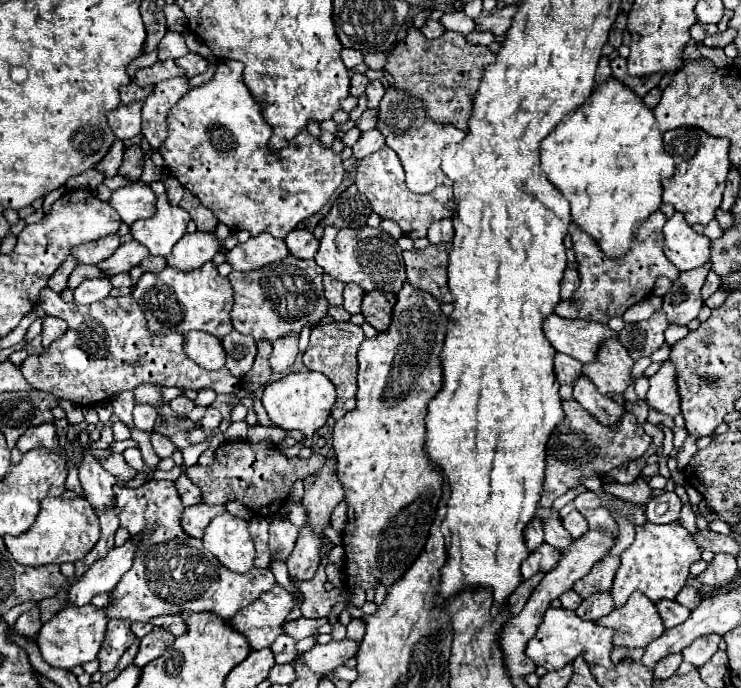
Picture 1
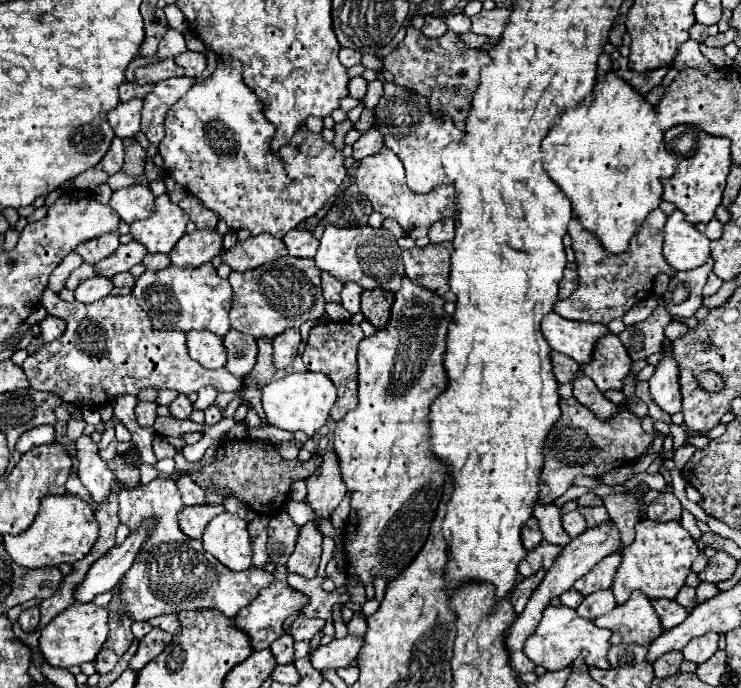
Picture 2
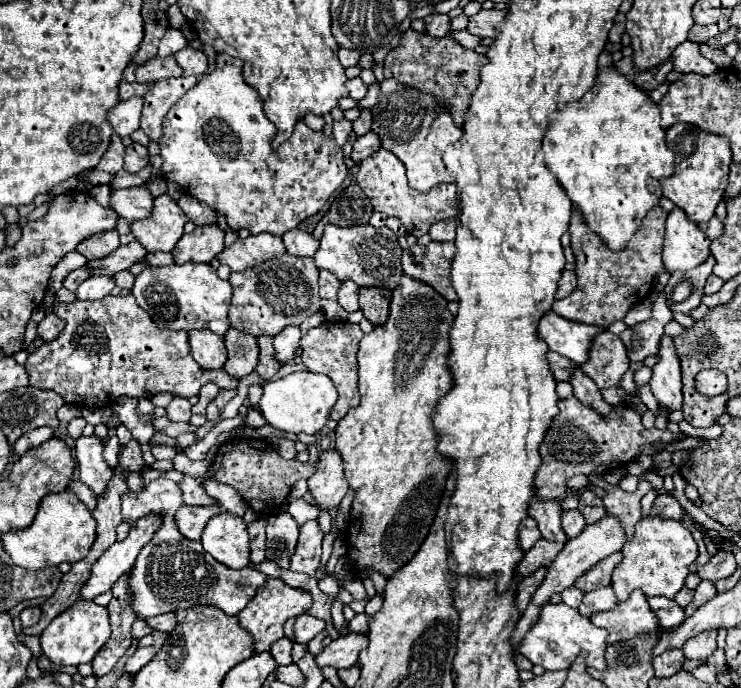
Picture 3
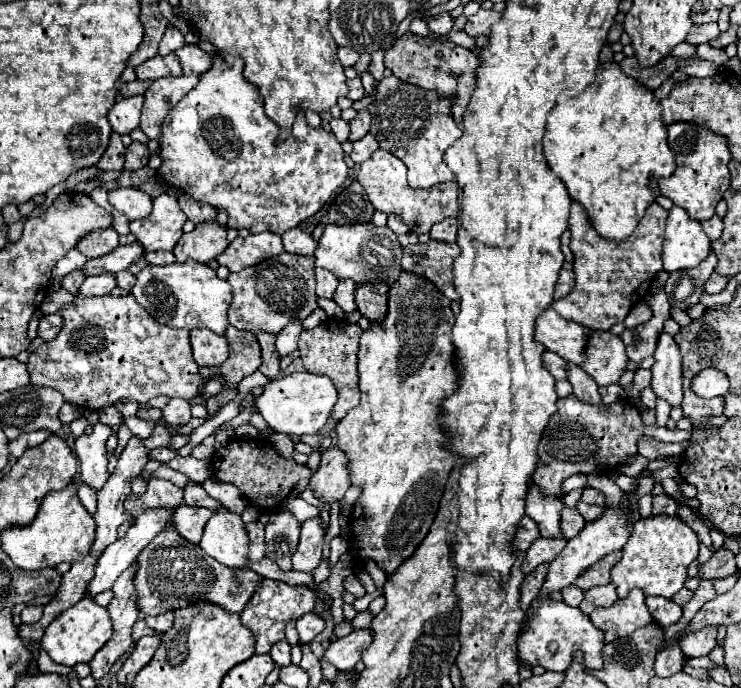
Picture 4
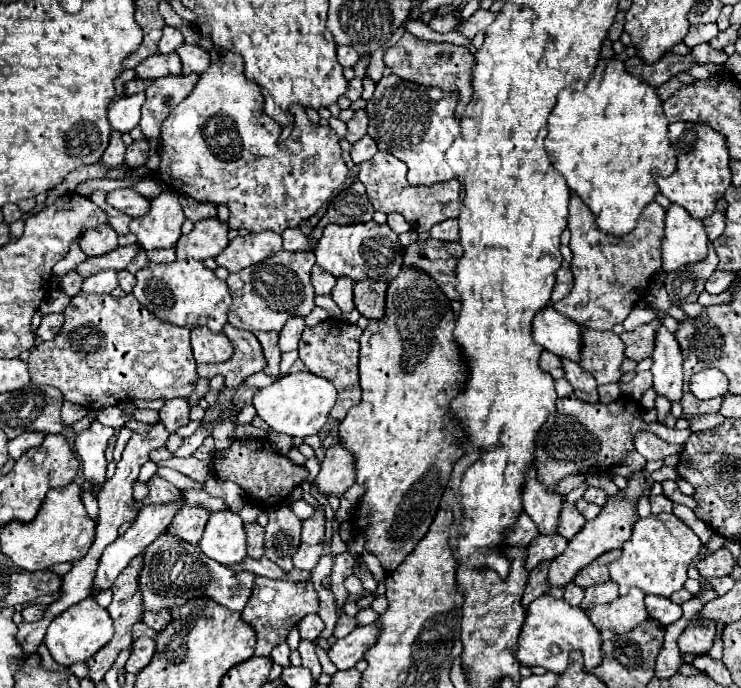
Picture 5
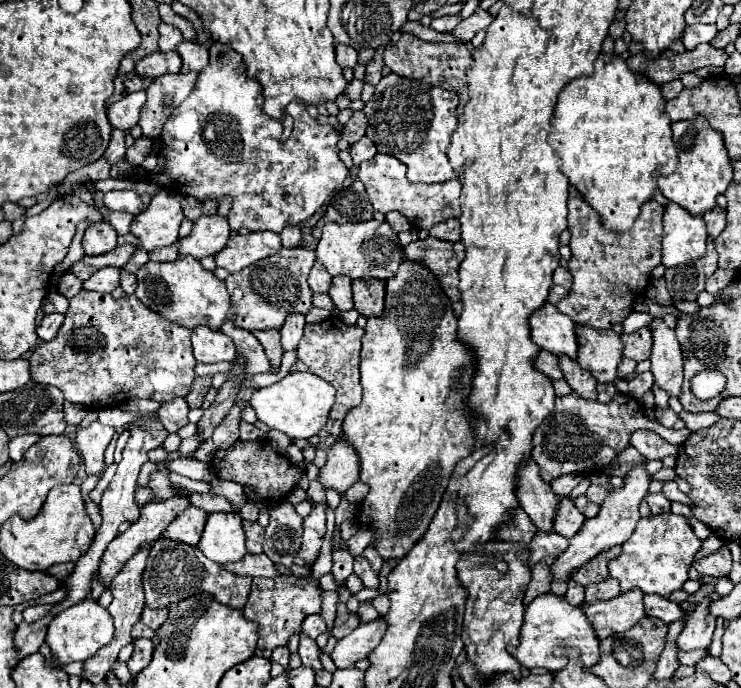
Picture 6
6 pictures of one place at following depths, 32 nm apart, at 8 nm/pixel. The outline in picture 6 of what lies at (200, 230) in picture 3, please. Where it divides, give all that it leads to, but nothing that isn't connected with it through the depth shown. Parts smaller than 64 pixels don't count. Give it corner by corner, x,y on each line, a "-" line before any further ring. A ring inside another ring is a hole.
212,214
212,216
200,216
194,226
192,232
184,238
180,238
180,258
184,256
192,256
196,260
202,260
206,256
214,256
218,254
226,242
230,238
230,226
228,226
228,218
220,216
220,214

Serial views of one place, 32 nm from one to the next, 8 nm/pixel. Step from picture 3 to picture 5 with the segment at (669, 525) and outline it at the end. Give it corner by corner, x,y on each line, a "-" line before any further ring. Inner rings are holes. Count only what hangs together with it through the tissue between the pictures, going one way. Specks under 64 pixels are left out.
658,514
640,518
632,530
630,540
622,546
622,556
612,562
610,578
618,582
620,596
628,594
630,588
640,588
644,594
658,594
668,598
680,590
688,580
686,570
700,552
700,538
674,514

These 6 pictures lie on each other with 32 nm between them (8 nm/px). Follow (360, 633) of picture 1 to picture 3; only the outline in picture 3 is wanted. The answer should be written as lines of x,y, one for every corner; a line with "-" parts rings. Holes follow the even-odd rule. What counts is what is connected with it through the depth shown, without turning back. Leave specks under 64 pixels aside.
356,614
356,616
348,622
348,626
350,626
352,632
364,632
364,630
368,630
368,620
370,620
368,614

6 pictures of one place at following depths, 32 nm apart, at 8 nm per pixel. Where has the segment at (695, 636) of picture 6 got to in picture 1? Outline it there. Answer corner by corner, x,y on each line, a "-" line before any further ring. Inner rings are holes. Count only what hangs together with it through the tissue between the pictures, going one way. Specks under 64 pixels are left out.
708,634
708,636
702,636
698,640
692,642
692,646
684,648
682,656
686,662
694,664
694,666
702,666
706,664
718,650
718,644
720,644
722,636
720,634

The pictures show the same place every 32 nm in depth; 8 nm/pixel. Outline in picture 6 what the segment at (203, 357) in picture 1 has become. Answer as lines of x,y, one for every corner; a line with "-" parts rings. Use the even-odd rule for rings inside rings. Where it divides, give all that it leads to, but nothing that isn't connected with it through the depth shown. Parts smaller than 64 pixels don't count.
204,326
194,328
192,332
192,348
194,348
194,356
198,362
222,362
228,360
232,362
236,358
234,352
234,342
232,338
228,338
222,332
212,332

